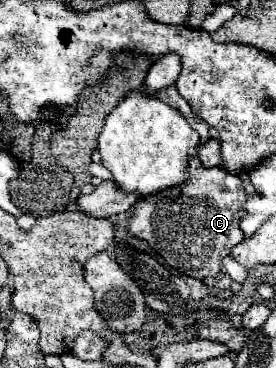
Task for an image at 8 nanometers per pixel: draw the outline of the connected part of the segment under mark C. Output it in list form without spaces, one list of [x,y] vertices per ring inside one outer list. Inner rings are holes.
[[[198,157],[190,159],[190,181],[138,201],[128,231],[144,241],[170,265],[182,273],[206,279],[220,273],[224,257],[244,239],[240,221],[244,217],[246,191],[240,177],[222,167],[204,167]]]

